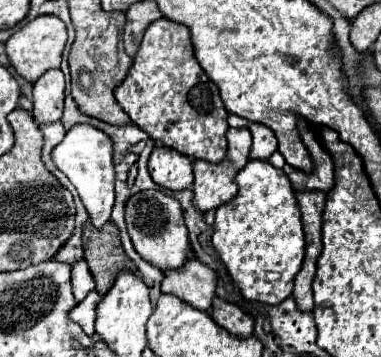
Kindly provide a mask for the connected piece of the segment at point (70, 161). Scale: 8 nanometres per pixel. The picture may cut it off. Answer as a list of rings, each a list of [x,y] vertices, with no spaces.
[[[75,125],[67,131],[65,139],[53,149],[53,161],[63,171],[69,181],[75,185],[83,205],[87,207],[87,213],[91,217],[91,223],[101,229],[111,219],[111,209],[115,203],[115,171],[113,171],[113,143],[111,139],[91,127],[91,125]]]

